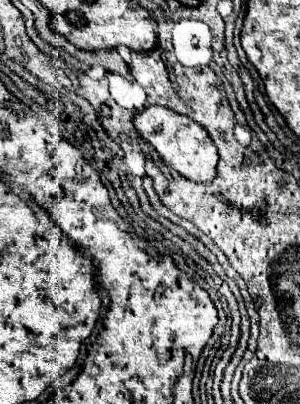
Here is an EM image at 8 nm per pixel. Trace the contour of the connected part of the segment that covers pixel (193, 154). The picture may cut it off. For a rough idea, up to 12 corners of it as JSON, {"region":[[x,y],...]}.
{"region":[[162,105],[134,117],[136,129],[180,175],[216,177],[208,131]]}

